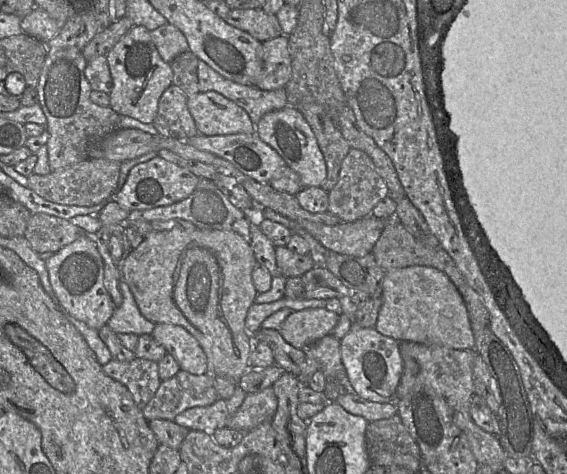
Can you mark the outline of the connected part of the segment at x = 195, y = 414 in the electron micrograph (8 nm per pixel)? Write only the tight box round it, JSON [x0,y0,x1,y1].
[173,399,229,436]

